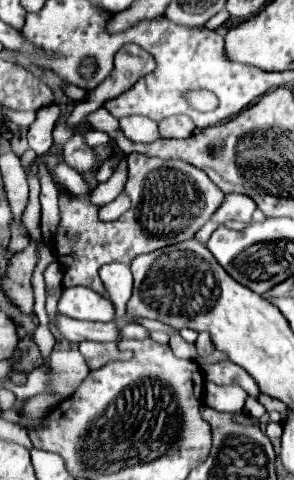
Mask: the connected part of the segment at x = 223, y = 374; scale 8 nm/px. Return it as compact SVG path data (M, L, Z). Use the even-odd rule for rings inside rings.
M231 362L209 364L209 366L203 366L203 372L205 372L207 380L211 380L215 384L237 384L253 398L257 398L261 394L255 380L251 380L251 376L247 376L247 372L243 372L243 368L239 368L237 364L231 364Z

